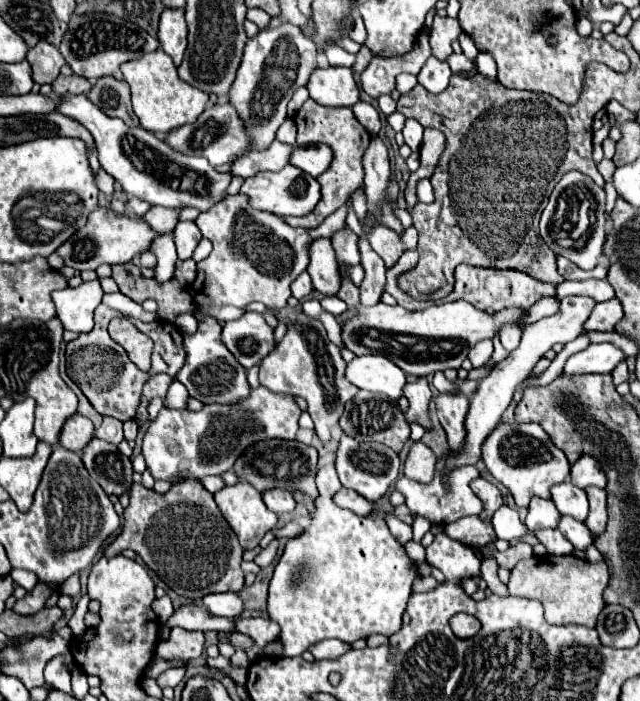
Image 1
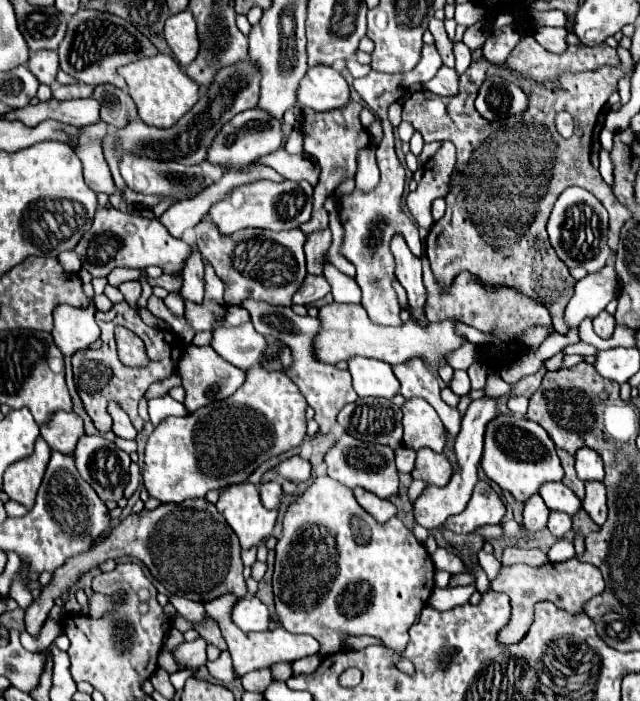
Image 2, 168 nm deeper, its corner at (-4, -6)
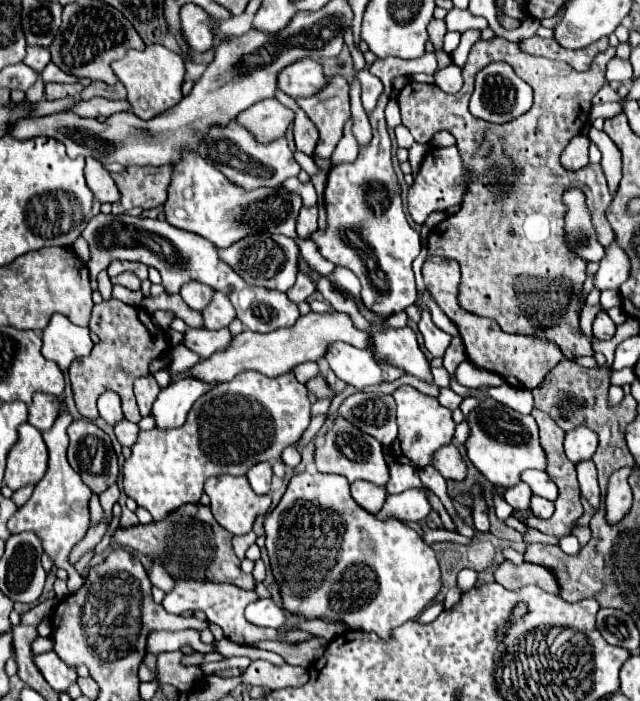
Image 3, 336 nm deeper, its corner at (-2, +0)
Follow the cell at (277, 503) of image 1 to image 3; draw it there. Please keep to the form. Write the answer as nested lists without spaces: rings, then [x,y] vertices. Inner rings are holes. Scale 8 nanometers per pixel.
[[[258,463],[246,473],[254,493],[268,495],[270,493],[270,479],[272,479],[272,465],[270,463]]]

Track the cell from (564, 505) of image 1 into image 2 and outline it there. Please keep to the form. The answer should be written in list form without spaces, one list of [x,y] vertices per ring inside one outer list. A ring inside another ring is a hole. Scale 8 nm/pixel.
[[[544,483],[540,485],[540,497],[552,511],[564,511],[568,515],[576,515],[582,507],[582,501],[572,495],[572,491],[564,483]]]

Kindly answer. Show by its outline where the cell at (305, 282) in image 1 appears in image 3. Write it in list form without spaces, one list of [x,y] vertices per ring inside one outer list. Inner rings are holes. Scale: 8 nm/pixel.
[[[300,271],[294,287],[288,291],[288,297],[300,303],[300,301],[306,301],[314,291],[316,291],[316,281],[310,279],[310,275],[306,275],[304,271]]]

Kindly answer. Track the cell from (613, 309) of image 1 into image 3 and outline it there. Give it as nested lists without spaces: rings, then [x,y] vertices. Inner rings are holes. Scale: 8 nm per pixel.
[[[600,311],[594,319],[594,337],[596,339],[612,339],[614,331],[616,331],[614,321],[608,317],[606,311]]]

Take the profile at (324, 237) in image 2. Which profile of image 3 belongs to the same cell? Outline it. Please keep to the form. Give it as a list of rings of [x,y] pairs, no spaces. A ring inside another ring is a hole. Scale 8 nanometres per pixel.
[[[302,207],[298,217],[296,233],[300,239],[310,239],[310,235],[318,229],[318,207]]]

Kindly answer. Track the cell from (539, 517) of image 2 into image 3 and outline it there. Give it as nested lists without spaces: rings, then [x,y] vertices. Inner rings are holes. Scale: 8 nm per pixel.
[[[518,483],[514,487],[508,487],[504,491],[504,499],[520,513],[528,513],[530,511],[530,499],[532,499],[532,489],[526,483]]]

